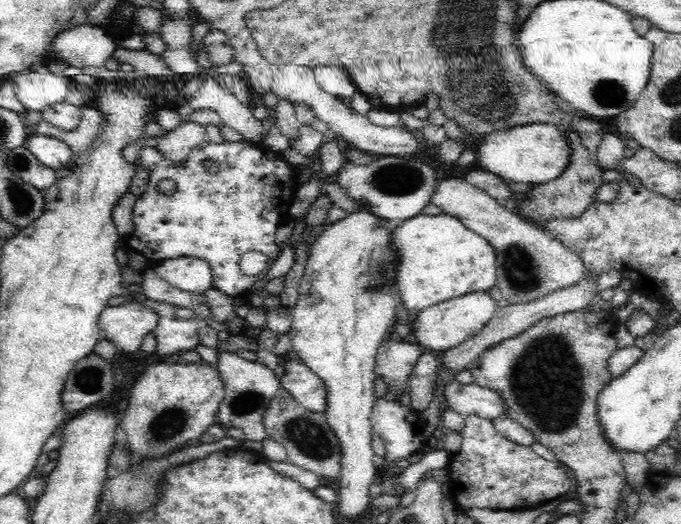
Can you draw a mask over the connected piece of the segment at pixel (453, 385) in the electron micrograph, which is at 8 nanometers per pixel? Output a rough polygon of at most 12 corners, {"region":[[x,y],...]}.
{"region":[[474,383],[445,385],[448,408],[491,421],[507,416],[500,395]]}

